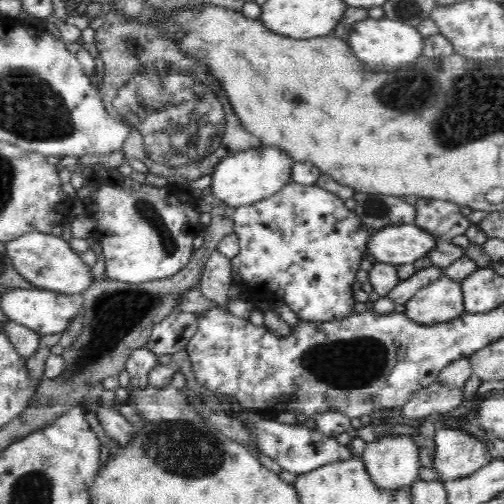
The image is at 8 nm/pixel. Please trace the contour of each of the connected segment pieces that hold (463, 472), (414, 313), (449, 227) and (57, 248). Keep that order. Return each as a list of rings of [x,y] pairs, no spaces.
[[[439,425],[434,442],[434,470],[443,483],[464,478],[493,460],[488,443],[482,443],[462,429]]]
[[[445,274],[421,288],[404,305],[407,318],[423,326],[450,323],[467,312],[460,281]]]
[[[418,198],[415,208],[417,212],[413,224],[435,234],[439,241],[451,241],[472,226],[456,203]]]
[[[32,232],[4,243],[4,247],[13,267],[32,283],[33,287],[56,290],[77,297],[90,287],[92,278],[90,278],[90,270],[82,264],[80,256],[74,250],[70,250],[68,244],[62,237],[56,238],[52,233]]]

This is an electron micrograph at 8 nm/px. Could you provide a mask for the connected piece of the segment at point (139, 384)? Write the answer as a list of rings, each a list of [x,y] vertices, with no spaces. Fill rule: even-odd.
[[[140,347],[133,350],[128,357],[125,369],[129,374],[128,393],[143,389],[149,385],[149,372],[158,365],[157,354],[148,347]]]

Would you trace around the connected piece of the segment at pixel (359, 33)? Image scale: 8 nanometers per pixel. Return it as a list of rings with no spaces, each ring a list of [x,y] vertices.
[[[385,16],[381,19],[368,17],[357,22],[350,34],[347,34],[346,41],[351,45],[352,52],[360,60],[364,60],[368,68],[374,72],[392,72],[422,58],[424,39],[417,27]]]

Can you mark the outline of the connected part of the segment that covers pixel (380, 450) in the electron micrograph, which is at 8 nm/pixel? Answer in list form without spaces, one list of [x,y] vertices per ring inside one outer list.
[[[404,435],[369,442],[360,456],[367,473],[379,488],[406,488],[418,479],[419,447]]]

